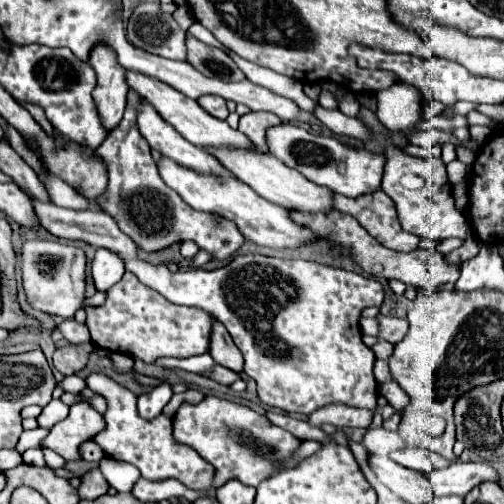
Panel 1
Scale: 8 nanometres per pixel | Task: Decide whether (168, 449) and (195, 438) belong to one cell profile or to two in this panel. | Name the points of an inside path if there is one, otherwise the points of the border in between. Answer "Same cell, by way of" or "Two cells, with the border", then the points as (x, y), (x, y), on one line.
Two cells, with the border (172, 418), (173, 439), (175, 443), (187, 445), (187, 447), (194, 449), (205, 461), (208, 461), (213, 466), (214, 479), (212, 480), (211, 490)

